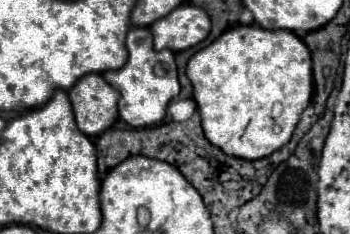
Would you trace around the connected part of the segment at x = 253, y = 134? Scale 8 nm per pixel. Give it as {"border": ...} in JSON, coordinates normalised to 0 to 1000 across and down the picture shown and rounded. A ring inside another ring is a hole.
{"border":[[[671,107],[603,192],[563,218],[534,269],[534,329],[551,355],[551,423],[574,474],[586,585],[637,654],[683,679],[746,679],[826,611],[860,483],[894,415],[891,256],[877,192],[837,132],[769,132],[740,107]]]}

